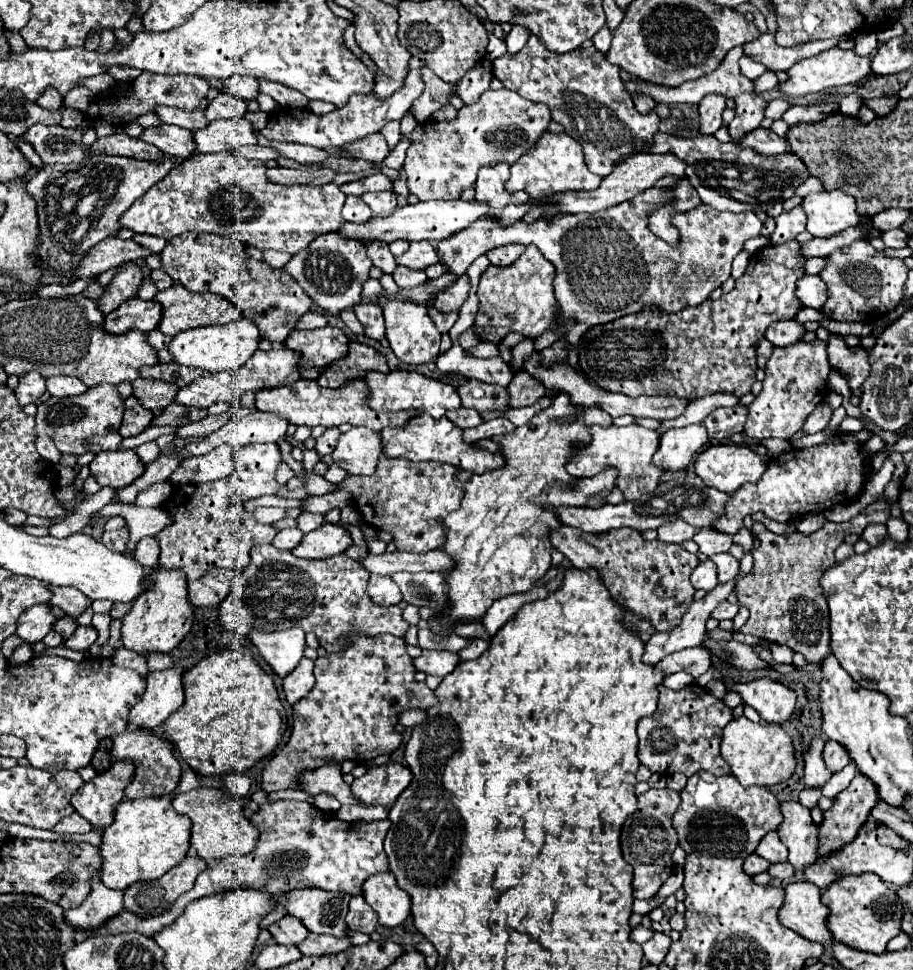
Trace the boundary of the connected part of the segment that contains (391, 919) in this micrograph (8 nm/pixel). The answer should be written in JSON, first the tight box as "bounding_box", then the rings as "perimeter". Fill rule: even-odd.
{"bounding_box":[364,873,410,927],"perimeter":[[[376,873],[364,883],[364,899],[378,913],[378,923],[398,927],[410,915],[410,895],[396,885],[392,873]]]}

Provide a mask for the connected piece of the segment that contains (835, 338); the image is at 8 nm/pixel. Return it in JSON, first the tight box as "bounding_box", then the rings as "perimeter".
{"bounding_box":[827,334,870,397],"perimeter":[[[832,334],[827,341],[827,352],[832,369],[842,373],[848,379],[852,395],[860,397],[862,383],[870,375],[868,351],[862,347],[857,351],[851,351],[842,336]]]}

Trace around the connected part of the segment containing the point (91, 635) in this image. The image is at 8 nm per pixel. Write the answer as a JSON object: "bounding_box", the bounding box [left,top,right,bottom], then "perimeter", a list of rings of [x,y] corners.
{"bounding_box":[64,625,98,651],"perimeter":[[[88,625],[88,627],[78,627],[74,635],[68,641],[64,641],[64,645],[76,651],[86,651],[96,639],[98,639],[98,631],[92,625]]]}

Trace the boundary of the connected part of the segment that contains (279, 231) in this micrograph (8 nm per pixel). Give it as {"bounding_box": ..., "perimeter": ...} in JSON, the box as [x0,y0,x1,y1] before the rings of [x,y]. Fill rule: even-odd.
{"bounding_box":[122,151,346,255],"perimeter":[[[222,151],[212,155],[196,155],[186,163],[178,163],[162,181],[158,181],[154,187],[150,187],[150,191],[138,197],[138,201],[122,215],[122,225],[132,229],[134,233],[146,233],[164,239],[178,237],[184,231],[216,233],[252,245],[260,251],[274,249],[296,255],[298,251],[306,249],[314,237],[328,231],[338,231],[346,223],[342,217],[344,199],[344,193],[334,183],[322,187],[270,185],[270,181],[266,181],[266,169],[262,161],[246,159],[232,151]]]}

